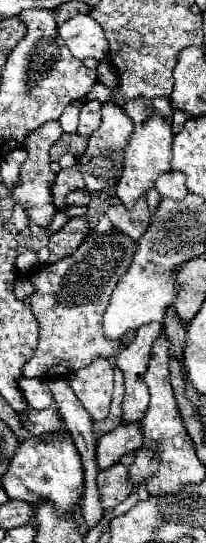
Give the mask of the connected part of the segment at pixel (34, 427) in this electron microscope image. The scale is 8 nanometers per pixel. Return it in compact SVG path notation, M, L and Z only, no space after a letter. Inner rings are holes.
M51 404L45 410L29 410L27 416L21 420L21 424L31 432L31 434L43 434L43 432L55 432L61 428L63 420L57 412L57 406Z

